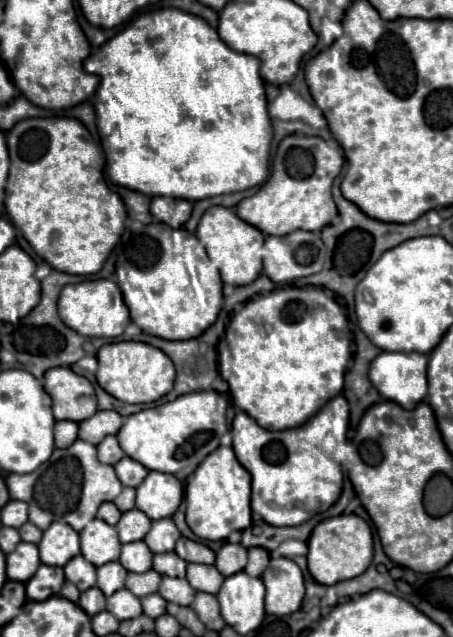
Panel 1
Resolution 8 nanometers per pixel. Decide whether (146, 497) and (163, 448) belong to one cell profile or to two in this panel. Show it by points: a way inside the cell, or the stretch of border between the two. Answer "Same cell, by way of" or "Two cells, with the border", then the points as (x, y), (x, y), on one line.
Two cells, with the border (148, 470), (160, 471), (161, 473), (168, 473), (174, 475), (175, 477), (177, 477), (177, 479), (180, 479), (180, 482), (185, 483)

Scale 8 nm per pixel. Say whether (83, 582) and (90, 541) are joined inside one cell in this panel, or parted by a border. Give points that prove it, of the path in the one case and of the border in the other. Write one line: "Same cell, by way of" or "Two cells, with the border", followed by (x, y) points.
Two cells, with the border (80, 554), (84, 555), (85, 559), (88, 559), (89, 563), (95, 565), (96, 568)

